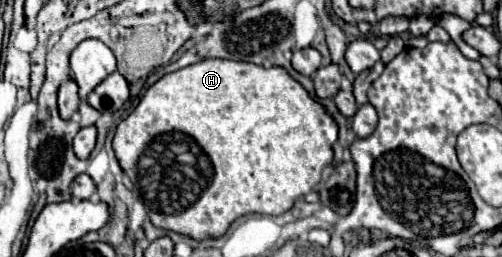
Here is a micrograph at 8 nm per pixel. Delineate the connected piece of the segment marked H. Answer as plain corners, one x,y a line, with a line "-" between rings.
200,60
176,72
164,74
156,84
152,84
142,96
140,104
134,108
134,112
118,124
116,136
112,140
112,148
124,174
132,180
134,196
142,204
146,200
144,204
146,214
156,228
170,230
170,232
176,232
194,240
206,240
206,238
222,236
228,230
228,226
244,214
278,216
278,214
288,212
298,198
306,196
320,182
320,174
324,166
332,162
332,144
336,142
336,138
338,138
336,122
326,114
326,110
316,100
308,96
308,92
284,68
280,66
264,68
264,66
256,66
250,62
234,62
234,60

